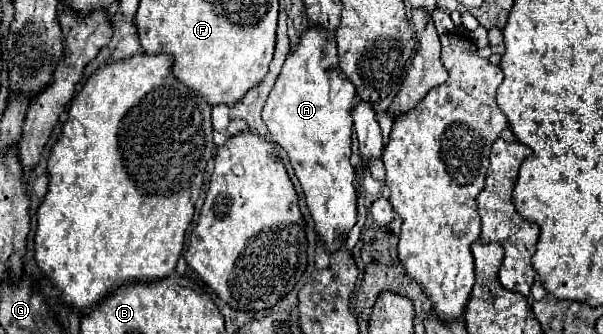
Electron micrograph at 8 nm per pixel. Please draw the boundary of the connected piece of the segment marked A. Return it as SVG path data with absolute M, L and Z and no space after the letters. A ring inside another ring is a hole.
M310 26L300 34L284 68L264 104L262 120L274 142L282 146L296 170L326 250L338 250L356 224L356 170L350 164L350 134L354 84L338 66L336 42L322 26Z

